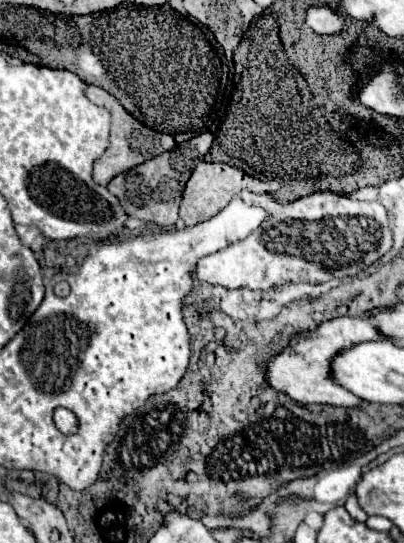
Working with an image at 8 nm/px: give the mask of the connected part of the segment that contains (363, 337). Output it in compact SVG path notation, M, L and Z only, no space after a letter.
M344 316L338 320L328 320L326 324L318 326L314 332L294 338L292 346L288 346L282 354L274 356L274 360L270 360L266 380L272 388L286 392L292 400L298 400L300 404L318 402L318 404L332 404L332 406L344 406L344 408L358 408L362 400L332 380L330 364L334 356L340 354L342 350L352 348L360 342L370 342L370 340L386 340L386 336L368 318Z

